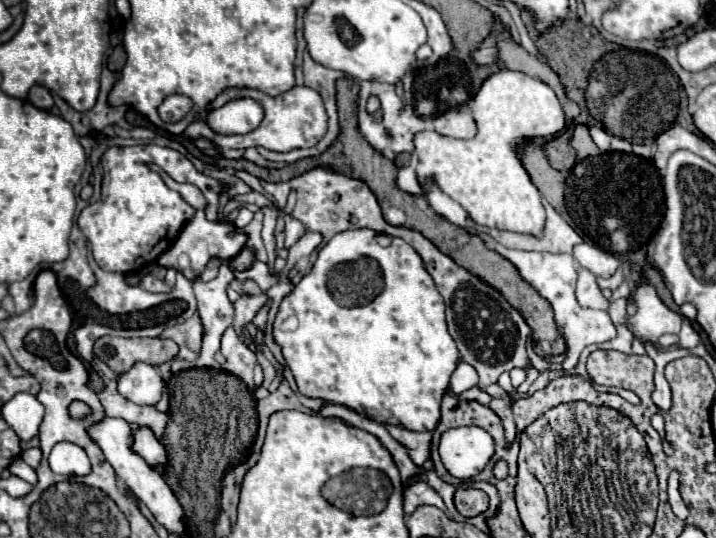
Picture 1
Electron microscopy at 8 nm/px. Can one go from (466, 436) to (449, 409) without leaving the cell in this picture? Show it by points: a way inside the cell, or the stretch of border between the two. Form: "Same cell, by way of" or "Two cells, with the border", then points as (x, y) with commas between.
Two cells, with the border (438, 453), (438, 443), (440, 437), (442, 436), (442, 433), (445, 433), (447, 430), (456, 427), (480, 427)

